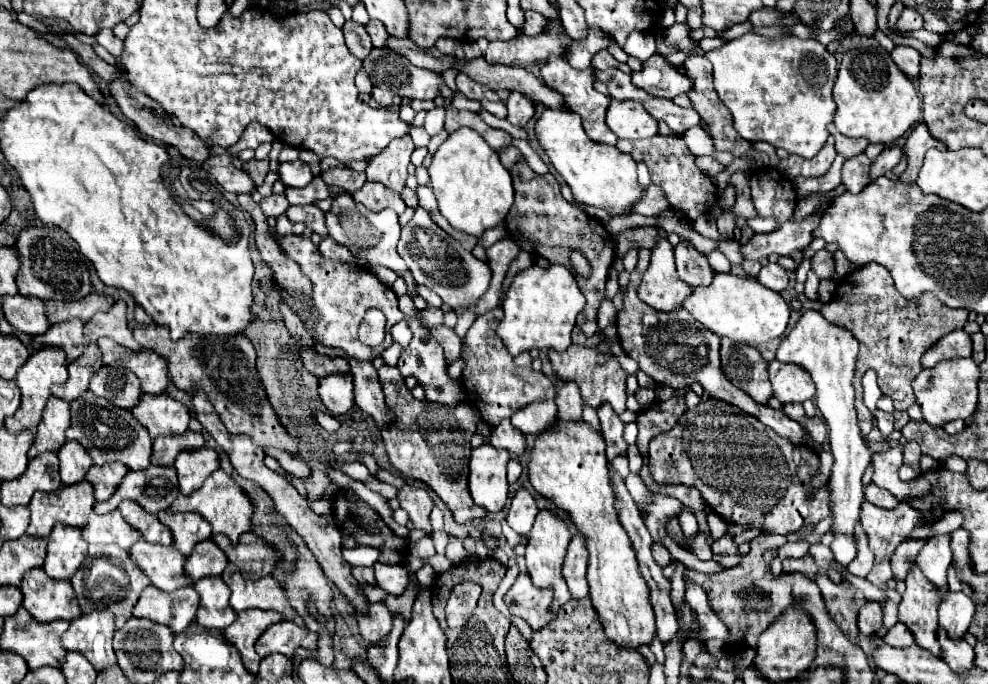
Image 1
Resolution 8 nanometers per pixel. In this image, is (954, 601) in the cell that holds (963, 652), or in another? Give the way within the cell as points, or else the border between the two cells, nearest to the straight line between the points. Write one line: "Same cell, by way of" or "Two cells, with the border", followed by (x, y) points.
Two cells, with the border (939, 627), (942, 627), (945, 630), (945, 633), (949, 636), (949, 639), (963, 639)

